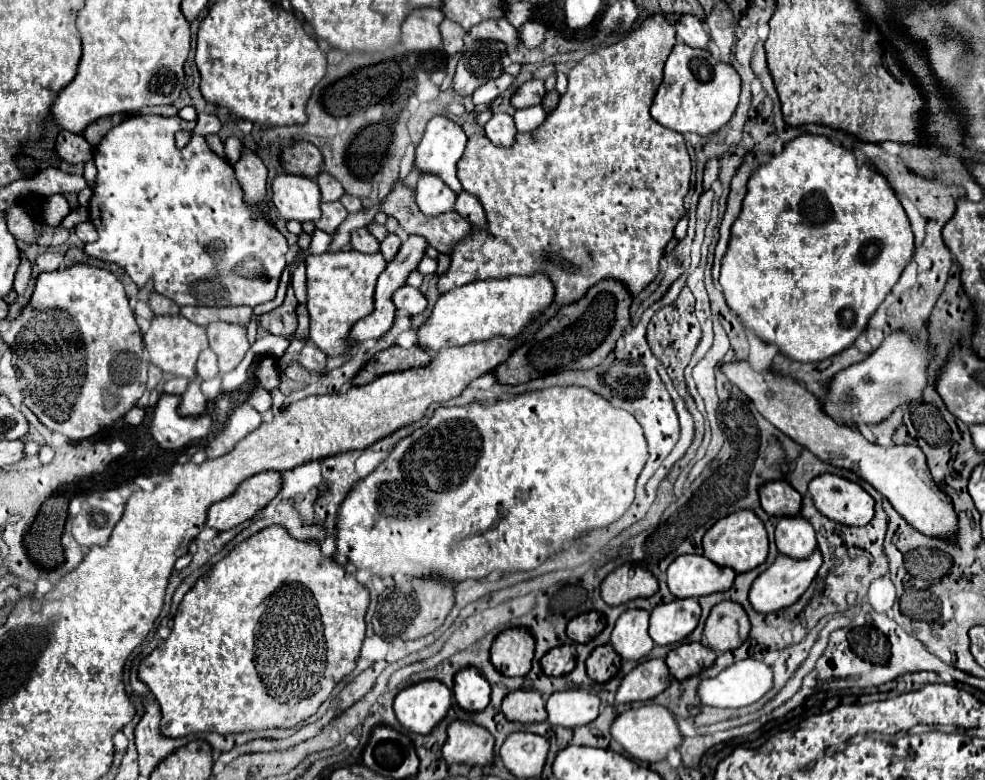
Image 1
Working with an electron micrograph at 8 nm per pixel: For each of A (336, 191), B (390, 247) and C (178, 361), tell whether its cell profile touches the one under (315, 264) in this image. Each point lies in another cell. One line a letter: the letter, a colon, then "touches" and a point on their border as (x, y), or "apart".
A: apart
B: touches (383, 256)
C: apart

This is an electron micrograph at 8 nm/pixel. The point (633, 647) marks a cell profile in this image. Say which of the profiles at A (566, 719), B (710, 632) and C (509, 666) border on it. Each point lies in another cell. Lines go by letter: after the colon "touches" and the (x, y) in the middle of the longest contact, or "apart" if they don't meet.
A: apart
B: apart
C: apart

